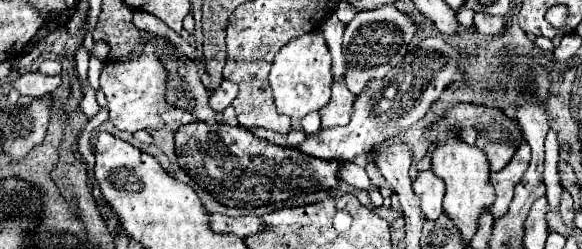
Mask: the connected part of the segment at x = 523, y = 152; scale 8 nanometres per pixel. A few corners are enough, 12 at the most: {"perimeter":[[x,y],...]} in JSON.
{"perimeter":[[522,141],[510,163],[492,173],[494,219],[508,211],[514,187],[522,179],[530,147]]}

